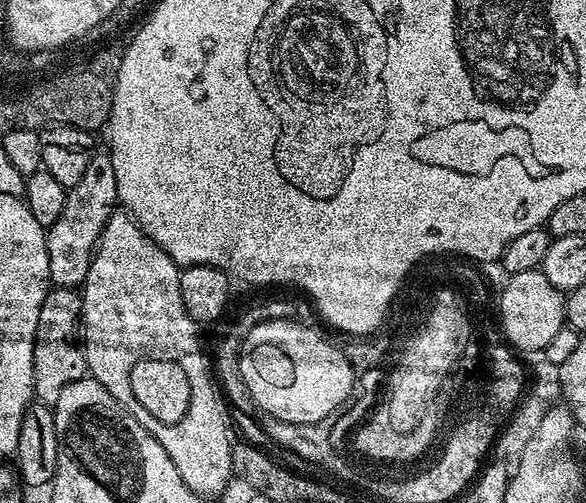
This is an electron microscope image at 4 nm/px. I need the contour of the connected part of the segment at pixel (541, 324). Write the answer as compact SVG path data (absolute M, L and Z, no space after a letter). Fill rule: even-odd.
M541 269L509 275L501 290L502 295L498 298L498 318L502 321L501 337L518 352L545 351L552 336L560 332L566 321L566 300L563 291L557 290L548 280L548 276L542 274Z

